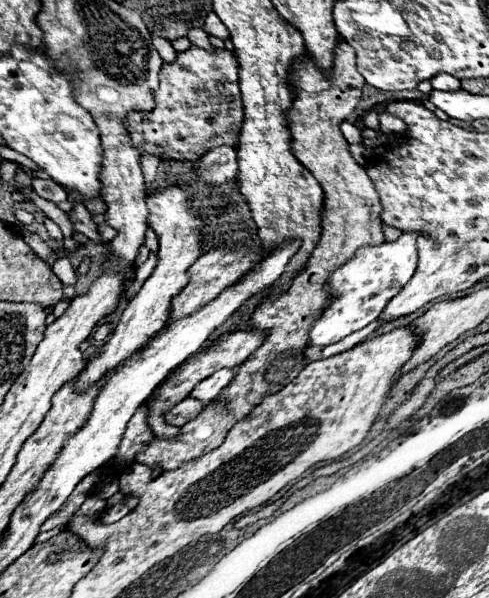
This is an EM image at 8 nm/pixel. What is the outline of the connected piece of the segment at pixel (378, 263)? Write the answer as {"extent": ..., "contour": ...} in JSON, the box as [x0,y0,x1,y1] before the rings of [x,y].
{"extent":[310,233,418,347],"contour":[[[402,233],[392,243],[384,241],[380,245],[356,249],[352,259],[328,275],[328,307],[320,311],[320,317],[310,329],[310,347],[326,347],[338,343],[346,335],[366,327],[384,311],[390,299],[412,279],[416,271],[416,237],[418,233]]]}

